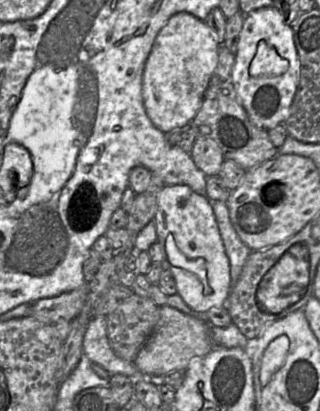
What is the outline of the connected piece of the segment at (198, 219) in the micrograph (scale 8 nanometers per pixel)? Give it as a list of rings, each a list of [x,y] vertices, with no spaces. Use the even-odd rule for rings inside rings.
[[[164,185],[164,187],[161,189],[161,191],[158,194],[157,198],[157,211],[155,214],[155,225],[156,225],[156,233],[157,233],[157,242],[161,245],[162,250],[162,267],[169,268],[174,275],[176,286],[177,286],[177,294],[179,294],[184,302],[195,312],[199,314],[205,314],[207,311],[209,311],[212,308],[218,308],[218,307],[226,307],[226,303],[229,297],[229,294],[232,289],[232,281],[230,277],[230,264],[229,259],[225,251],[225,247],[223,244],[223,240],[220,235],[220,231],[218,228],[218,224],[213,212],[213,208],[210,204],[209,199],[206,197],[206,195],[199,195],[195,193],[190,187],[187,185]]]

